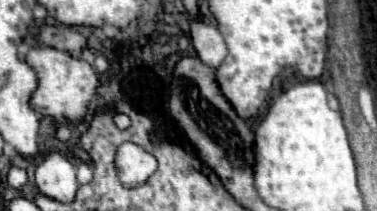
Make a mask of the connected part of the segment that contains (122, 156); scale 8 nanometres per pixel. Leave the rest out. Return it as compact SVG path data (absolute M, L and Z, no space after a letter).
M124 142L116 152L118 178L126 188L136 188L146 184L146 180L156 172L156 158L134 142Z

